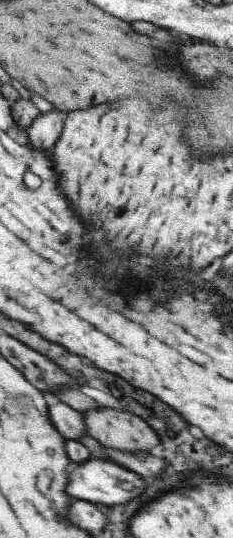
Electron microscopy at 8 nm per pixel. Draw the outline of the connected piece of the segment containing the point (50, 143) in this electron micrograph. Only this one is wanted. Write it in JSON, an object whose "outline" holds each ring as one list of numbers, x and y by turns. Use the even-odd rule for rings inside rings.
{"outline":[[57,108,38,116,28,128,28,137,34,149,52,149,56,146,64,132,66,118,67,112]]}

